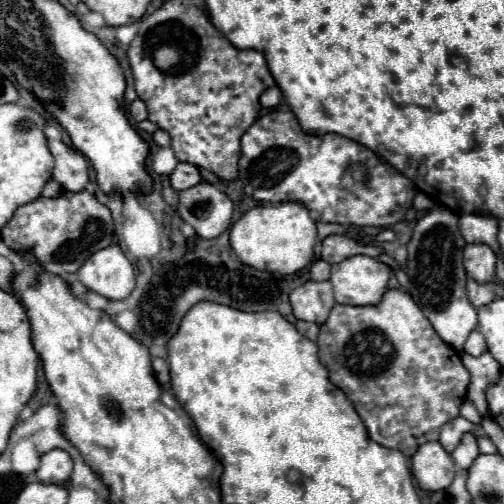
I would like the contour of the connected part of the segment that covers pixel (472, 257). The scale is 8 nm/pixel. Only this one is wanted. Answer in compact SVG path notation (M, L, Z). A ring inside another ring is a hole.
M482 243L466 245L464 267L468 271L468 277L480 283L488 283L494 279L494 265L496 265L496 255L488 245Z

